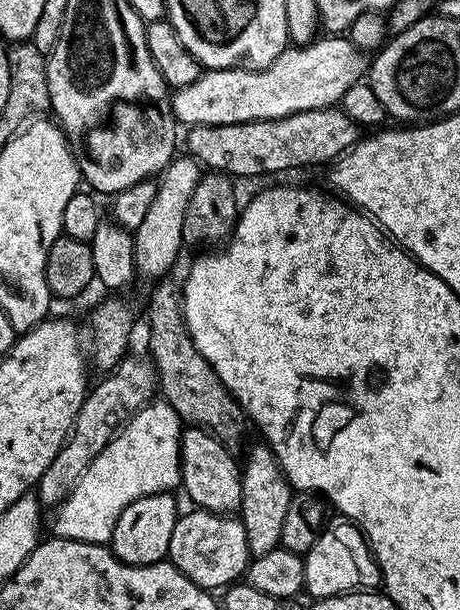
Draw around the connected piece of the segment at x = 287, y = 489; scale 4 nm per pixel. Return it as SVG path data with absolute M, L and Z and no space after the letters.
M258 442L249 453L243 456L241 470L243 482L243 498L239 509L239 519L243 530L247 530L247 546L250 557L271 554L271 550L281 547L283 538L283 522L287 518L287 506L291 506L291 498L295 489L285 477L276 454L264 442Z

